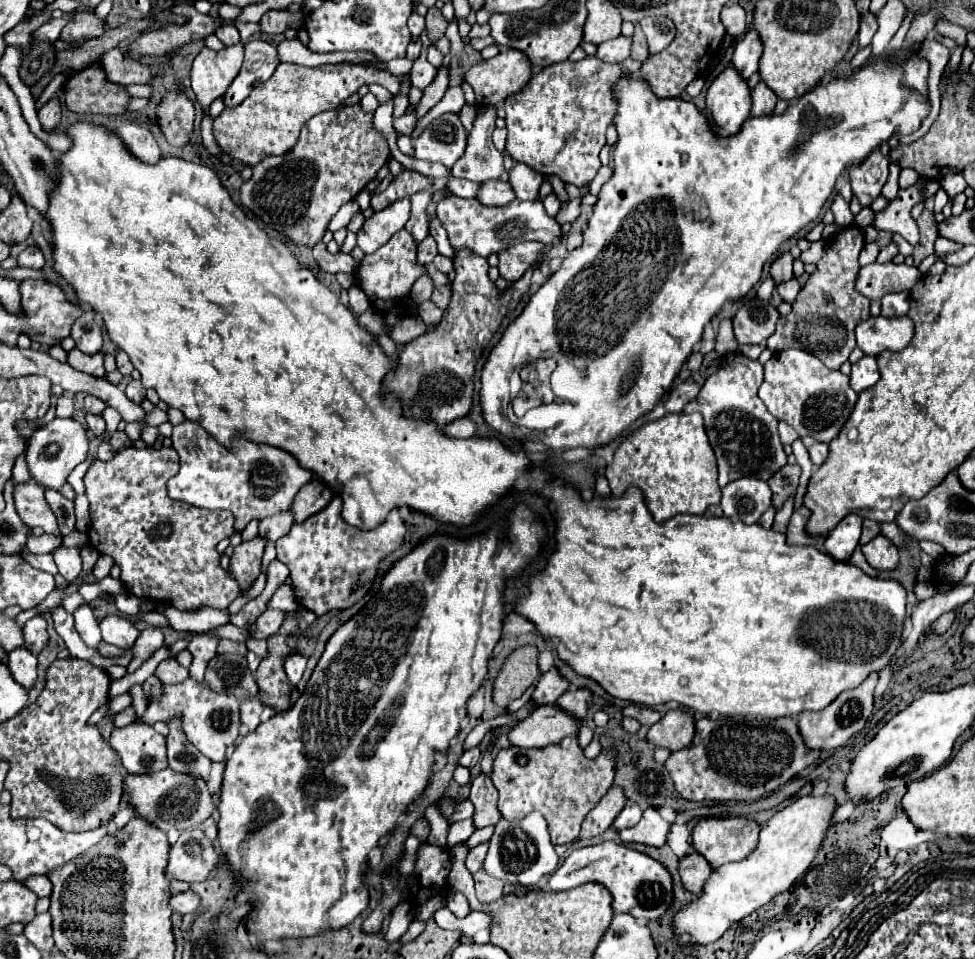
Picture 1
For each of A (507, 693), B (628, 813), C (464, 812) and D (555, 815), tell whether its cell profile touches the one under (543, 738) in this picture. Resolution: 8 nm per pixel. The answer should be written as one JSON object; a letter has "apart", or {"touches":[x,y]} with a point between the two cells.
{"A":"apart","B":"apart","C":"apart","D":{"touches":[543,746]}}

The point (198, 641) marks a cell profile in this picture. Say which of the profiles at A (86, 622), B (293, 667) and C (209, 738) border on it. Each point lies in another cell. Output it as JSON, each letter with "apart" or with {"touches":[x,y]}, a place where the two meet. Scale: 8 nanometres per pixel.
{"A":"apart","B":"apart","C":{"touches":[196,679]}}

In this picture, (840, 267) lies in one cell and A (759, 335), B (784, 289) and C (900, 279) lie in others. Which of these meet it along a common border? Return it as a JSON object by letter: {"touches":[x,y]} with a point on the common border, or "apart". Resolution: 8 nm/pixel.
{"A":{"touches":[774,331]},"B":{"touches":[796,295]},"C":{"touches":[857,290]}}

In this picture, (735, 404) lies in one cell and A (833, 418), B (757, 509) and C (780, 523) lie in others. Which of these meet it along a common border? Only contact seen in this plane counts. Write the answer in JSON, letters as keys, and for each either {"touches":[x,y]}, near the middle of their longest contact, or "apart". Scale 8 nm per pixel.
{"A":{"touches":[761,400]},"B":{"touches":[745,477]},"C":"apart"}

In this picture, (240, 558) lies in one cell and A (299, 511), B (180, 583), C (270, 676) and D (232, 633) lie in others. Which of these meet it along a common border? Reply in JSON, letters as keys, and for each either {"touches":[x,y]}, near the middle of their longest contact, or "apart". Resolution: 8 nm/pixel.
{"A":"apart","B":{"touches":[234,580]},"C":"apart","D":"apart"}

